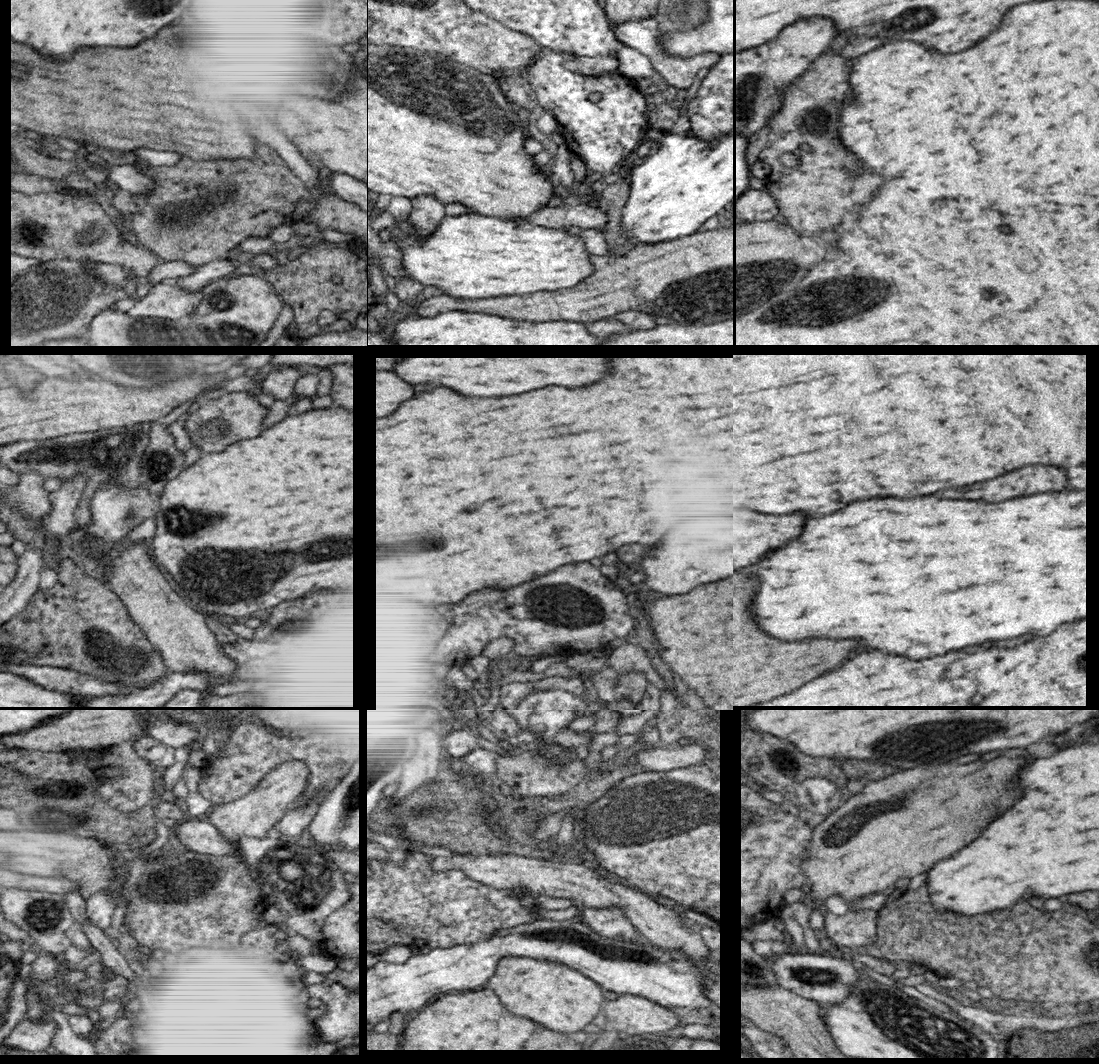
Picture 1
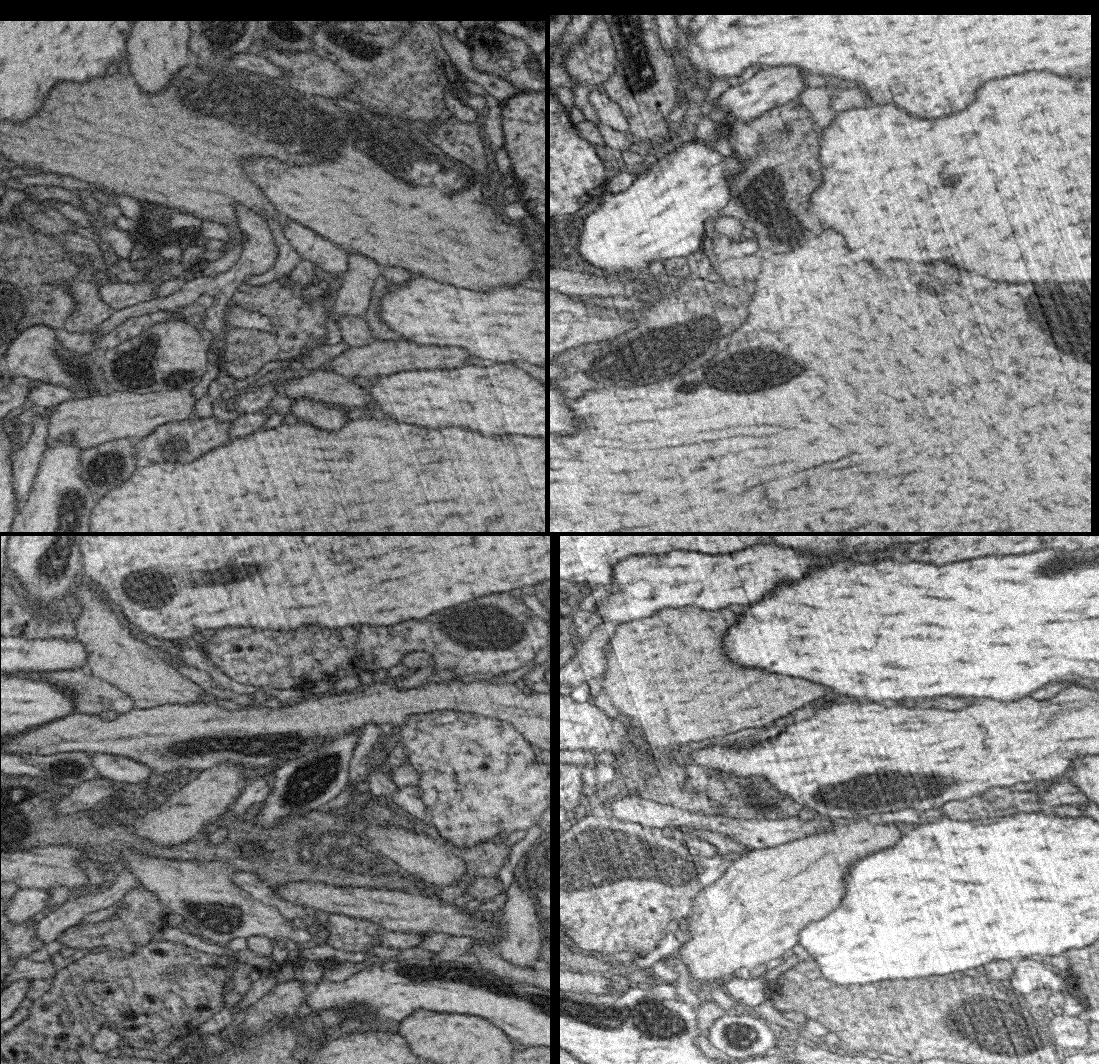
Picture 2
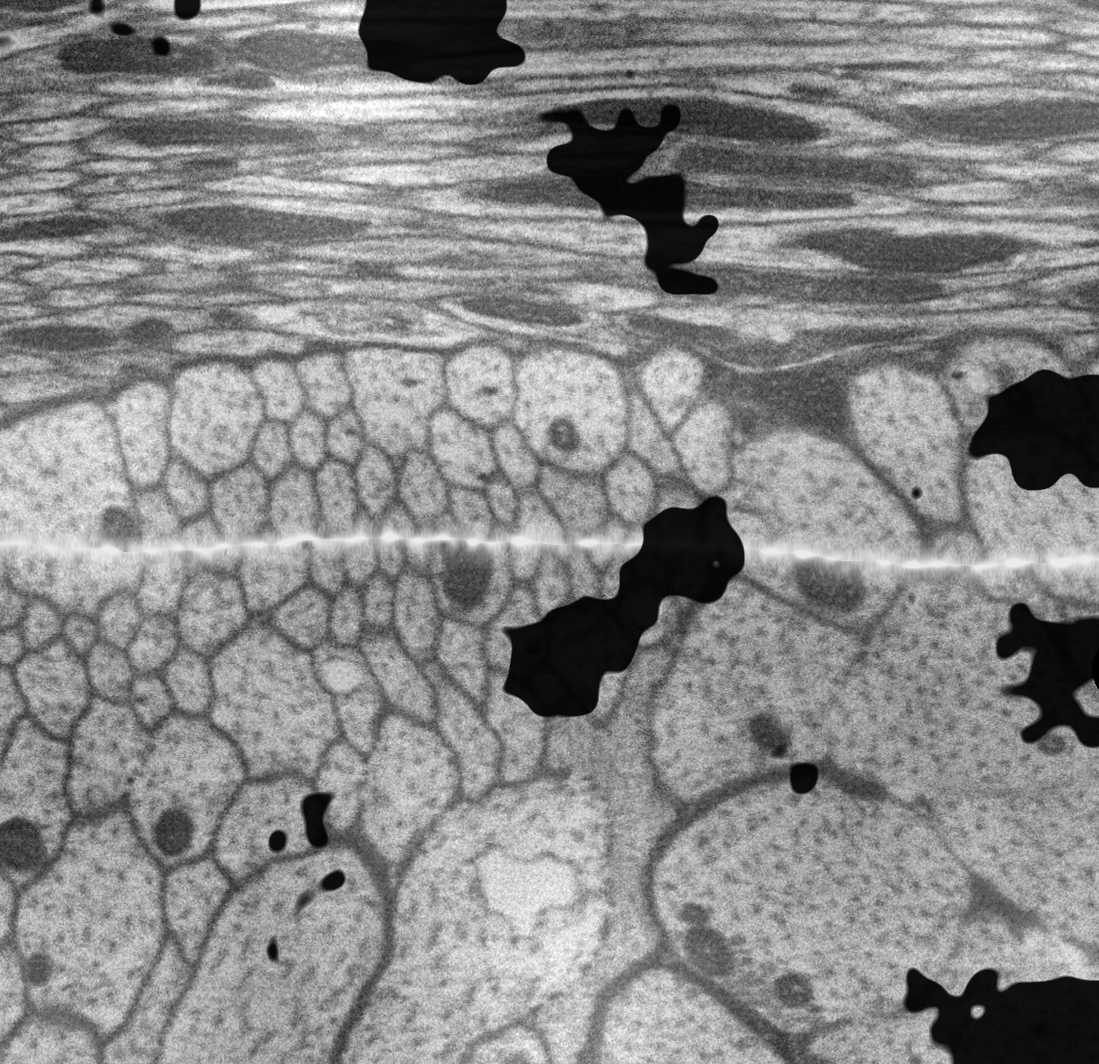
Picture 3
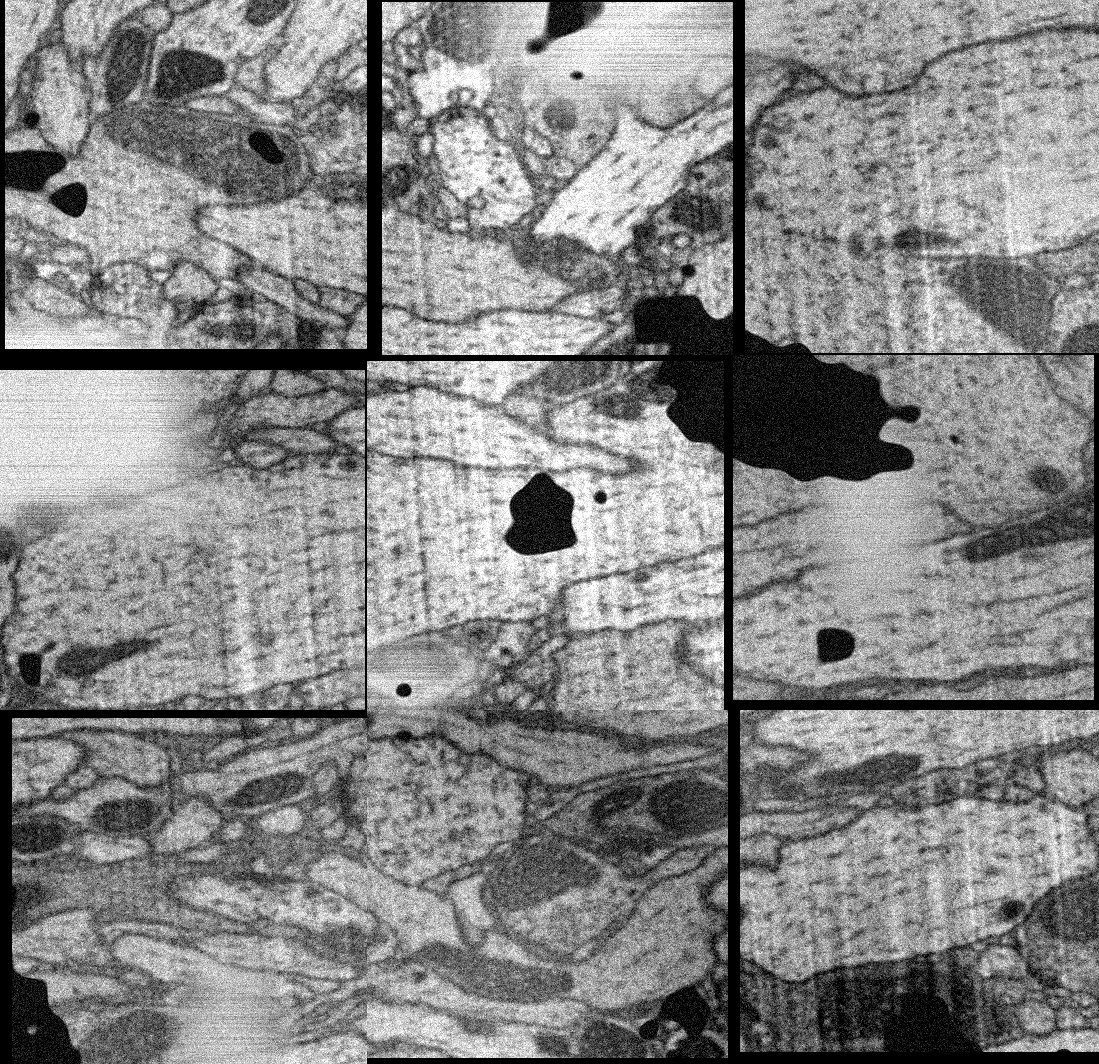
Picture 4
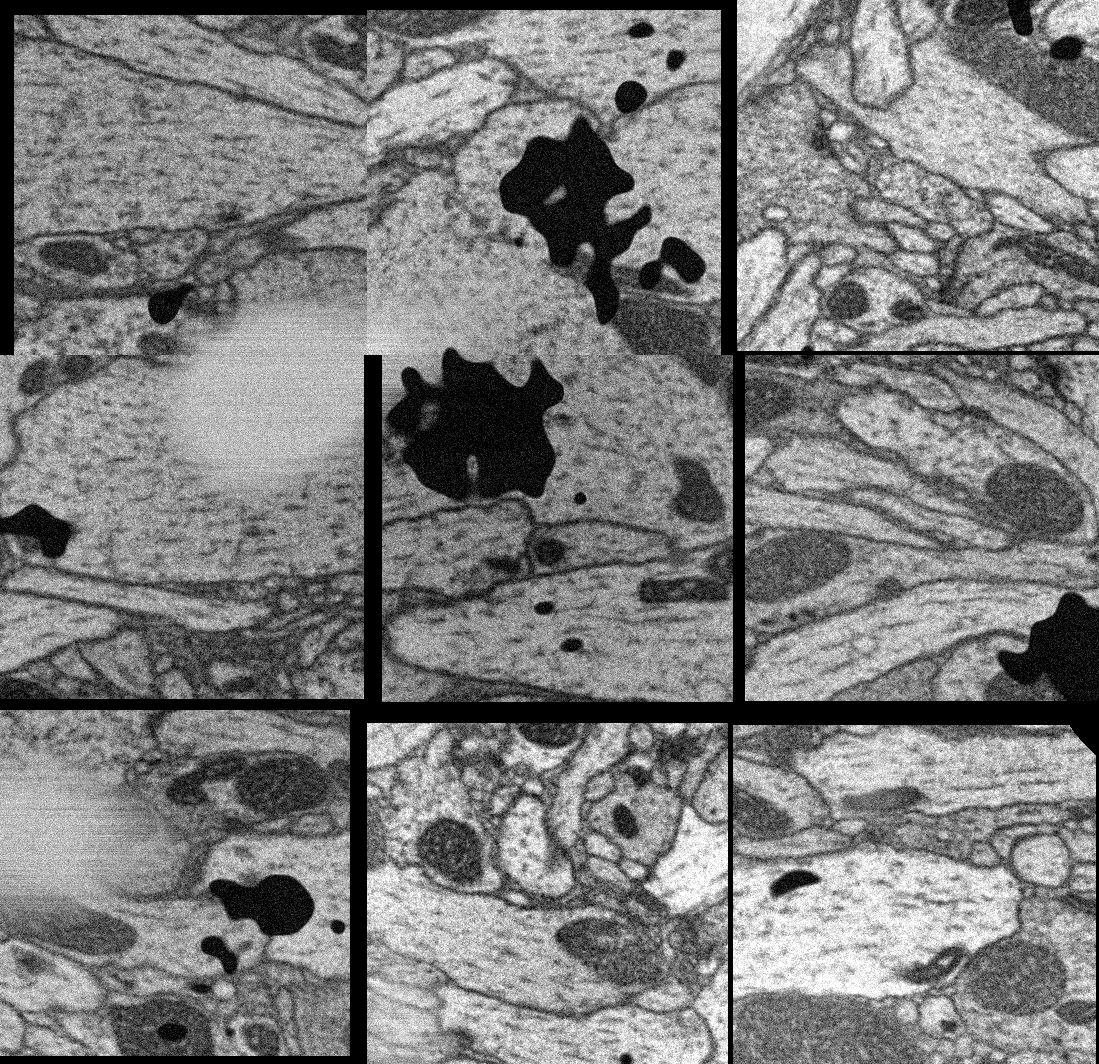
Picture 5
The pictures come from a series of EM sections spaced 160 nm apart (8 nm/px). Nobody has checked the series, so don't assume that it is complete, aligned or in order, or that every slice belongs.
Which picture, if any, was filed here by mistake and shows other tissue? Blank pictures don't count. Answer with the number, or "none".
3

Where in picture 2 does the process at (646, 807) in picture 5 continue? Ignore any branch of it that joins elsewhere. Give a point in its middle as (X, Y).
(644, 85)

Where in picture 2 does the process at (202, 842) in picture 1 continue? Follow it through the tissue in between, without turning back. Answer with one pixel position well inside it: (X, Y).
(203, 892)

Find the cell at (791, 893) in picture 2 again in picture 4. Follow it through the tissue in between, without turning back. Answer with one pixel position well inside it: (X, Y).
(667, 946)

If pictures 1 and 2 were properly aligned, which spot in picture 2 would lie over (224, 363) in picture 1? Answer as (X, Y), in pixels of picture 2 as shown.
(167, 391)

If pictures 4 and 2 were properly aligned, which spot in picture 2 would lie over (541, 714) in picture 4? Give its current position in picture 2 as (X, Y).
(620, 695)

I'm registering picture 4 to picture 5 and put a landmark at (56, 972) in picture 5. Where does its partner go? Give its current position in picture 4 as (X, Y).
(496, 1025)

